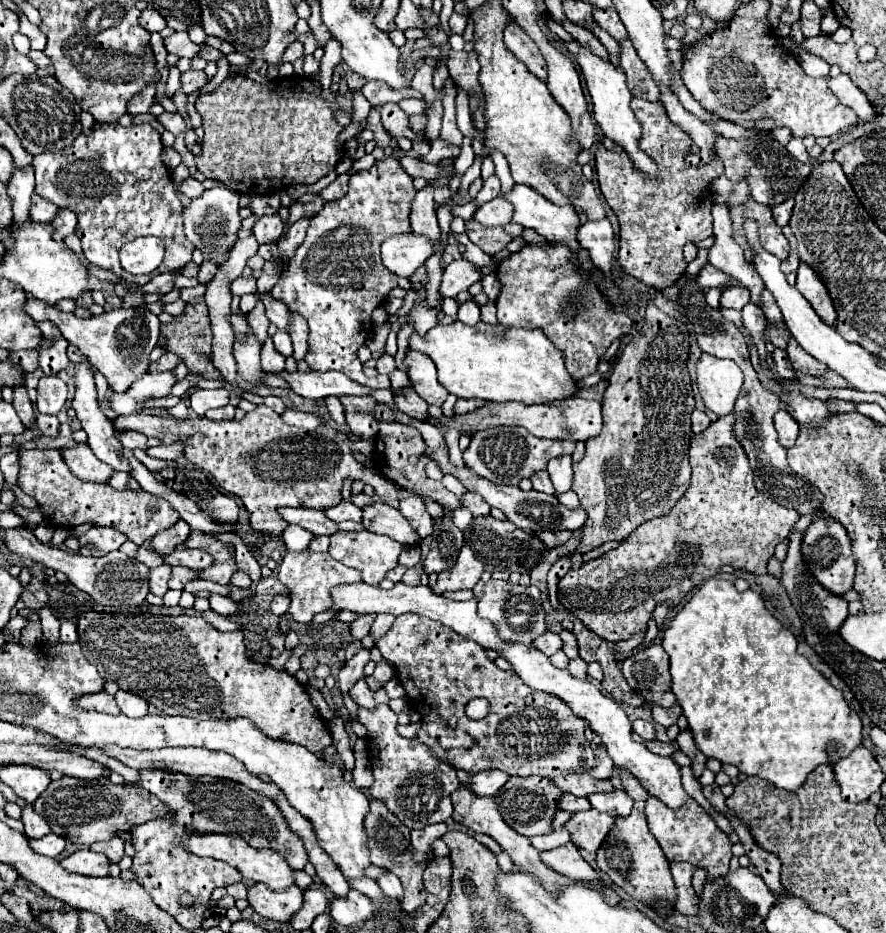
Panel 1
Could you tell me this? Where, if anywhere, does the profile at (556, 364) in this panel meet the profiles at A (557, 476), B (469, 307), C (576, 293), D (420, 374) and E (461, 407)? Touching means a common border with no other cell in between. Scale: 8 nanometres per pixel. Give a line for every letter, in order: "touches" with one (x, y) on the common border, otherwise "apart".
A: apart
B: touches (468, 324)
C: touches (548, 340)
D: touches (434, 366)
E: touches (474, 397)

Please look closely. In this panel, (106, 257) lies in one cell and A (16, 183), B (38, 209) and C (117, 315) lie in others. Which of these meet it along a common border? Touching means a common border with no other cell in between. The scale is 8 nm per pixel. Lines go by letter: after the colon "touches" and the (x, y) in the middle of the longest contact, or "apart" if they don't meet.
A: touches (34, 178)
B: touches (47, 200)
C: apart

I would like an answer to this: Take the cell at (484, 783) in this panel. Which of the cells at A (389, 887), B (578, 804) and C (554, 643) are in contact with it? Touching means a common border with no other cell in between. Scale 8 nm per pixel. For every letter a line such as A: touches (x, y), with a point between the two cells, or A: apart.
A: apart
B: apart
C: apart

